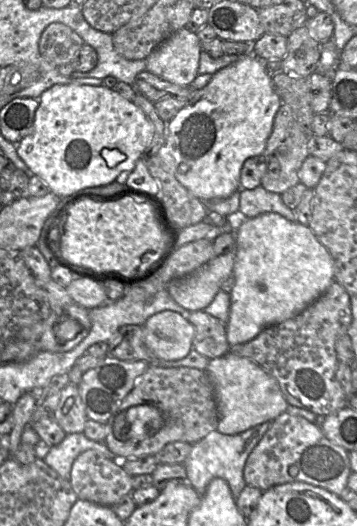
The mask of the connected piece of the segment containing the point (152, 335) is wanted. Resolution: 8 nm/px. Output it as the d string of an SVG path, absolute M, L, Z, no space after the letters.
M158 312L142 328L145 345L157 360L180 360L192 350L194 328L176 312Z

